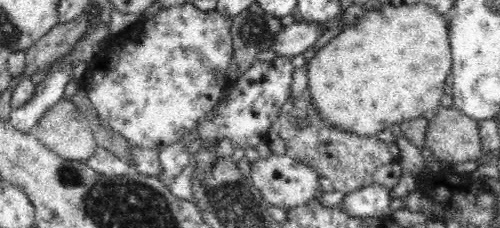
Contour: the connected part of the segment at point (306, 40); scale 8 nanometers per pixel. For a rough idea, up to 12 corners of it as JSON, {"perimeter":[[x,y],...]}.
{"perimeter":[[297,19],[276,34],[270,48],[294,58],[313,47],[324,28]]}

